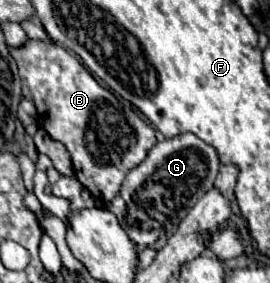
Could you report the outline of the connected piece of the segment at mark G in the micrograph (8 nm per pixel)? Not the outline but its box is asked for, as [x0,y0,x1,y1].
[103,133,221,247]

